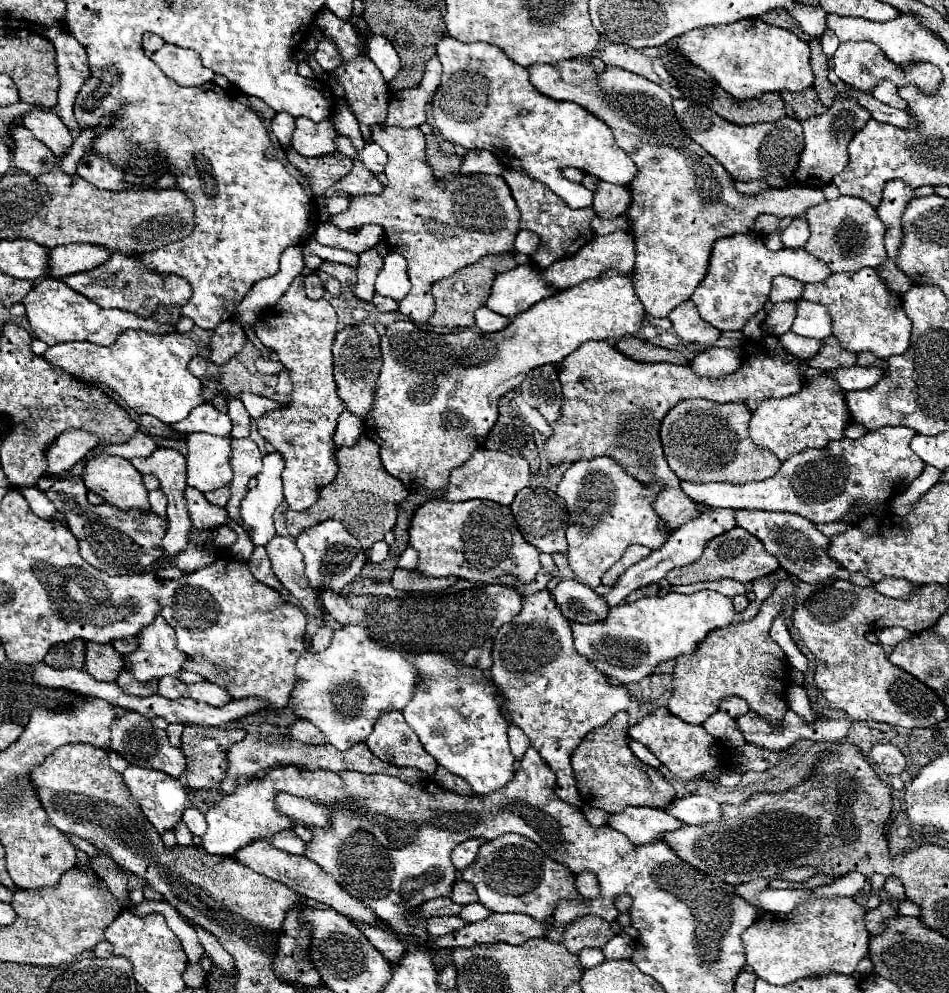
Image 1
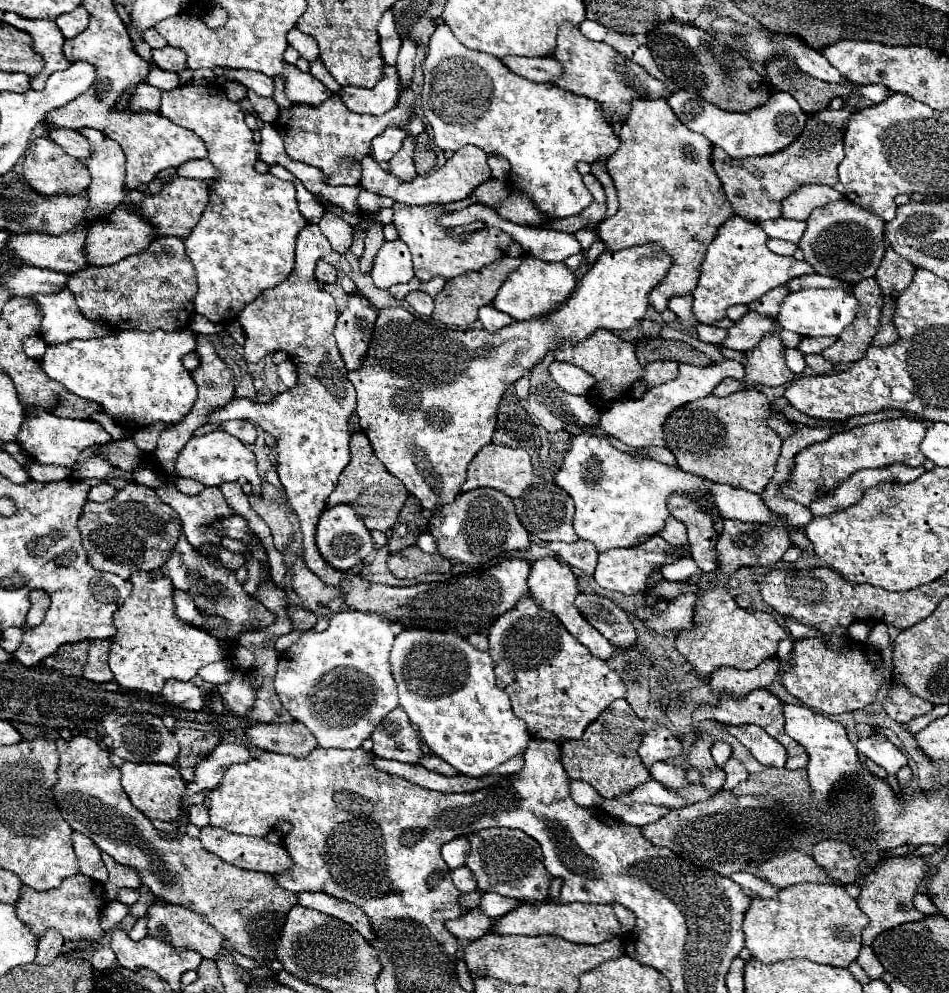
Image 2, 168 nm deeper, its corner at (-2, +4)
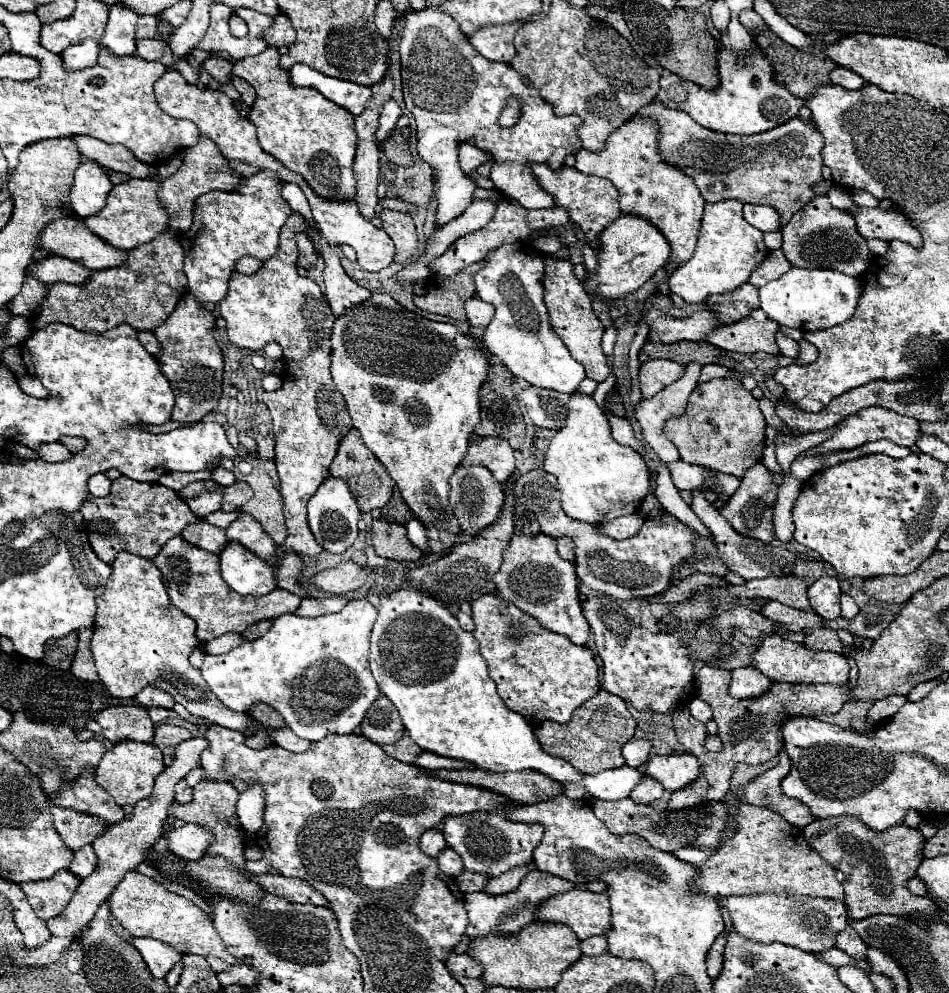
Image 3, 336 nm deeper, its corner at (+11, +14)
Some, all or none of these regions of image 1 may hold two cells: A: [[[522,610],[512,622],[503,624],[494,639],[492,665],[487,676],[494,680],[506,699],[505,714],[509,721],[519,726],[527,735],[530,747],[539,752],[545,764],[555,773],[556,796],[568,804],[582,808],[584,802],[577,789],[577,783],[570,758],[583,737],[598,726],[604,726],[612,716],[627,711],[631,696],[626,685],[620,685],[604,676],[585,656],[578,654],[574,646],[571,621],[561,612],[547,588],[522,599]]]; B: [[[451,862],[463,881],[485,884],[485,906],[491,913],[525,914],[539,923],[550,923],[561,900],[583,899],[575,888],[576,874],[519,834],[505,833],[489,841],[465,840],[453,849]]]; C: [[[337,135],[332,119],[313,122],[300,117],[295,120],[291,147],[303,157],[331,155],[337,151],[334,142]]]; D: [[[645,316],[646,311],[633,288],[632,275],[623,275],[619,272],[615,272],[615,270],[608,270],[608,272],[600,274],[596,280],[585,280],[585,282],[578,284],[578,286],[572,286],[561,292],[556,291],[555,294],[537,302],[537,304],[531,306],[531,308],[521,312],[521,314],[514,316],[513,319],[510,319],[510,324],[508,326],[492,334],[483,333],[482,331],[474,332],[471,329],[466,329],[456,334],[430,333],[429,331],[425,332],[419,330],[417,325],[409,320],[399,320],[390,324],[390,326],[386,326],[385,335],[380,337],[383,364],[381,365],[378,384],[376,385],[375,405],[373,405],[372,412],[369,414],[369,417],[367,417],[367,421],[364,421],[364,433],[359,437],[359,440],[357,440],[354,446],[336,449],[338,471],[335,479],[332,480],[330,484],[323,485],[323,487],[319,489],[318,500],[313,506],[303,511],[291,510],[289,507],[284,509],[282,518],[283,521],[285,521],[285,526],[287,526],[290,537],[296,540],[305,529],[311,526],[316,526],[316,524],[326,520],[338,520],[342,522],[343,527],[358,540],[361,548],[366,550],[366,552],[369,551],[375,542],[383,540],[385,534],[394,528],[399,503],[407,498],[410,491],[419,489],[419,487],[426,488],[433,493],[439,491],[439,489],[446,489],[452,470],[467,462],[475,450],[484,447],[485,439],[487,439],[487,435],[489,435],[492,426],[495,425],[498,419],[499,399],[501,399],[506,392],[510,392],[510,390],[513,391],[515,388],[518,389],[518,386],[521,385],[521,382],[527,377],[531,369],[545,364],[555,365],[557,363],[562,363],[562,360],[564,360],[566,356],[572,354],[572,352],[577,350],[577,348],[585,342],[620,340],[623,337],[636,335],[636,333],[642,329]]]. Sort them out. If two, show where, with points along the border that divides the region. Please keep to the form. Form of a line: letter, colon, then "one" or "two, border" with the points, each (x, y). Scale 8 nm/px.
A: one
B: two, border (482, 841), (475, 859), (458, 871)
C: one
D: two, border (363, 434), (371, 437), (378, 445), (379, 458), (382, 461), (382, 465), (410, 490)

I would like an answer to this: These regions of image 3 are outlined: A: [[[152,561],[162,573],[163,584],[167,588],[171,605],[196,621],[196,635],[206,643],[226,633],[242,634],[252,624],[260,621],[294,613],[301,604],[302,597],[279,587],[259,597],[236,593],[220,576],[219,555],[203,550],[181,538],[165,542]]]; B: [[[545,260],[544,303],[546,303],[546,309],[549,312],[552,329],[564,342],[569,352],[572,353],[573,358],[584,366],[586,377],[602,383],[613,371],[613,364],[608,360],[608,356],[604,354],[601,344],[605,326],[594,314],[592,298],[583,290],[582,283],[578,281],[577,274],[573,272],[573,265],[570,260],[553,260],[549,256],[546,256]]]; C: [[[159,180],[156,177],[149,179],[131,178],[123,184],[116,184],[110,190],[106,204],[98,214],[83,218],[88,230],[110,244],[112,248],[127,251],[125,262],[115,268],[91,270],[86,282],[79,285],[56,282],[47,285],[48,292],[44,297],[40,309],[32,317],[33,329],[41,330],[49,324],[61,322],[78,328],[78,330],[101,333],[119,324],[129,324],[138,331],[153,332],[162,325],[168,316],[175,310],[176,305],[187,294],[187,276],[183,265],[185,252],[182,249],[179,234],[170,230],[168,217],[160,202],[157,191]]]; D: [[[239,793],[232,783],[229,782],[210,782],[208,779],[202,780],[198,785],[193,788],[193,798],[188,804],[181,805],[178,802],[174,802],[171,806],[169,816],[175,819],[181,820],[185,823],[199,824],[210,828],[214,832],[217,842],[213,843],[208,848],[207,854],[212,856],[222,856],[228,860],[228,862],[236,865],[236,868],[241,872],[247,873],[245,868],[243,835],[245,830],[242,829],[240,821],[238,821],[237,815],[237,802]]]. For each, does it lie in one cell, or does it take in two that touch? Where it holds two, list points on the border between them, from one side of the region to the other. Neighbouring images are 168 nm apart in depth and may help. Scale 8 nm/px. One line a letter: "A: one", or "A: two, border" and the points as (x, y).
A: one
B: one
C: two, border (168, 226), (149, 241), (136, 245), (127, 251)
D: one

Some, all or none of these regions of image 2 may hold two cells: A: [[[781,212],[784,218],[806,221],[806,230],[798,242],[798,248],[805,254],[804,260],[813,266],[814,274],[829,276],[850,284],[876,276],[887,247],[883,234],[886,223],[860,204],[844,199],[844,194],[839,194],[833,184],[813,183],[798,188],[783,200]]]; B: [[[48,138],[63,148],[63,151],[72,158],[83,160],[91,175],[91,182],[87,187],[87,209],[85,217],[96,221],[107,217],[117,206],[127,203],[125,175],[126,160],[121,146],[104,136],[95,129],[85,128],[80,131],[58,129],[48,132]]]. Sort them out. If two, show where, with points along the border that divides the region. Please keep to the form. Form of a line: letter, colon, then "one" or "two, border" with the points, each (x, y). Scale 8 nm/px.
A: two, border (844, 199), (817, 207), (805, 220)
B: two, border (79, 132), (91, 147), (91, 154), (84, 161)

